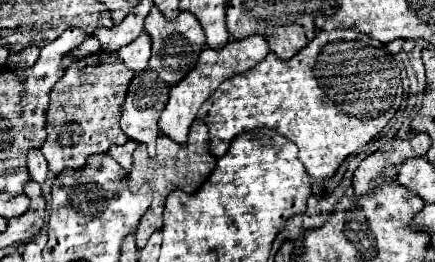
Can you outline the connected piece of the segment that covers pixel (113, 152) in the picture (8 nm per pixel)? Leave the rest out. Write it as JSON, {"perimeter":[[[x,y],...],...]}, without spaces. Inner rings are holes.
{"perimeter":[[[128,140],[128,142],[122,144],[122,146],[112,146],[108,154],[110,154],[112,158],[116,158],[116,162],[122,164],[126,172],[130,172],[130,170],[132,170],[132,152],[136,150],[136,146],[138,146],[138,144],[136,144],[134,140]]]}

